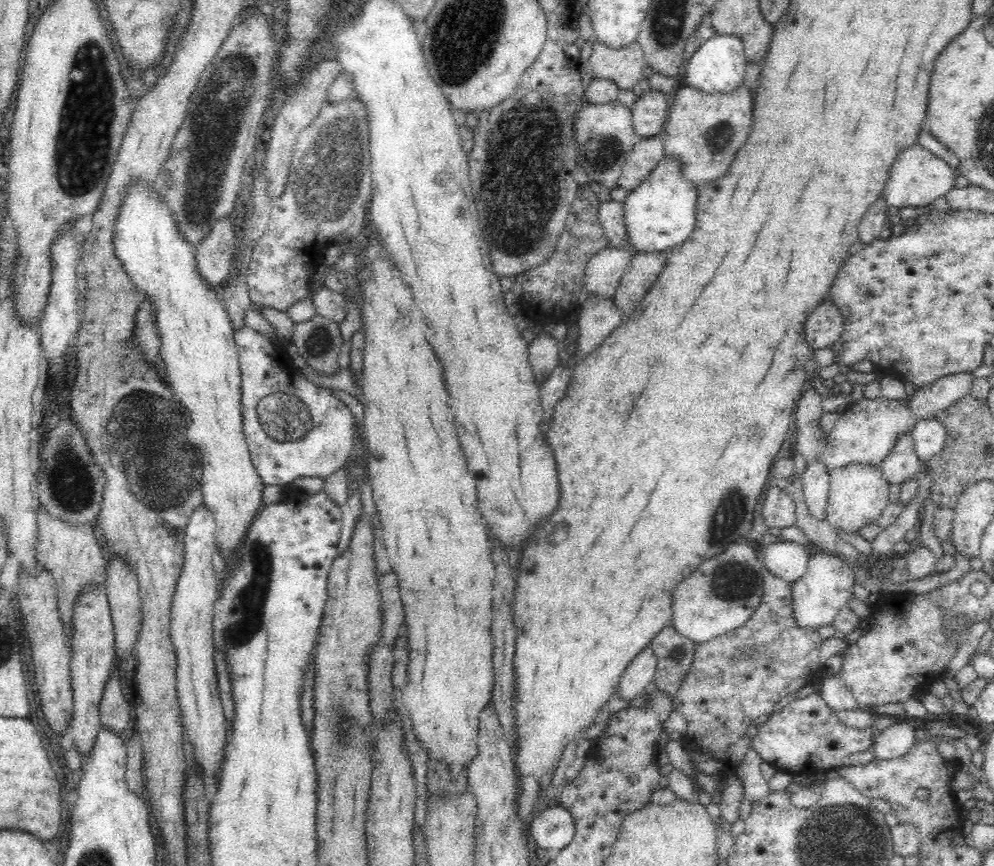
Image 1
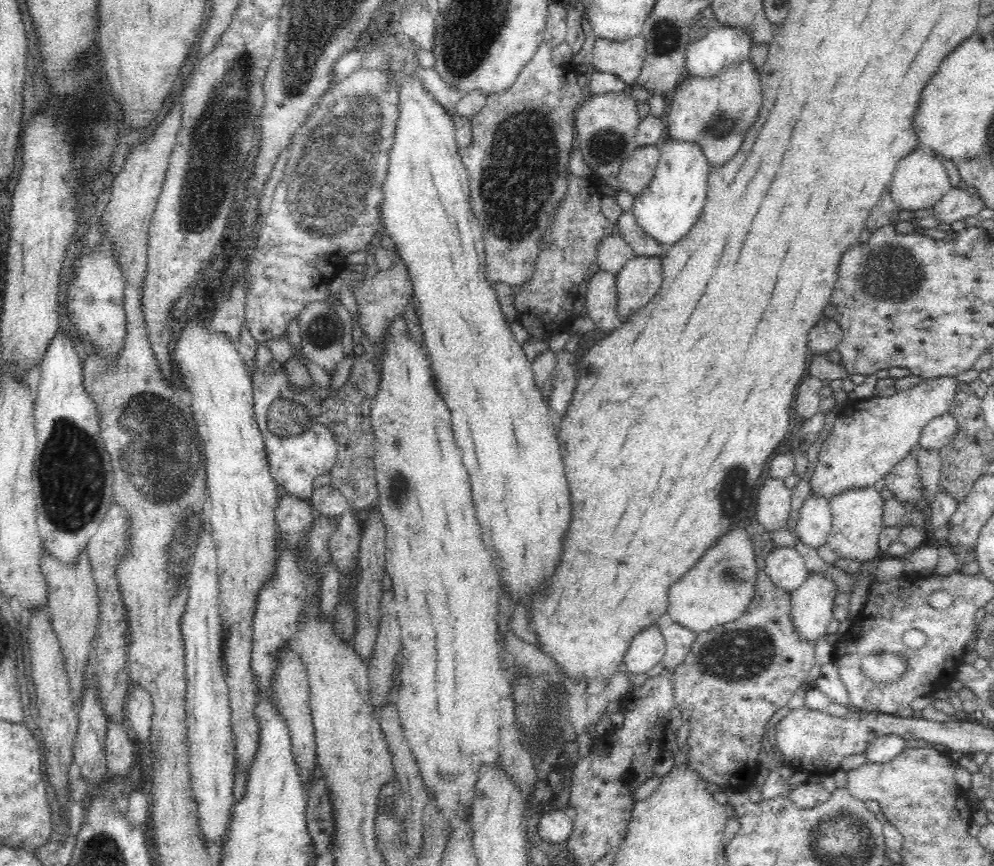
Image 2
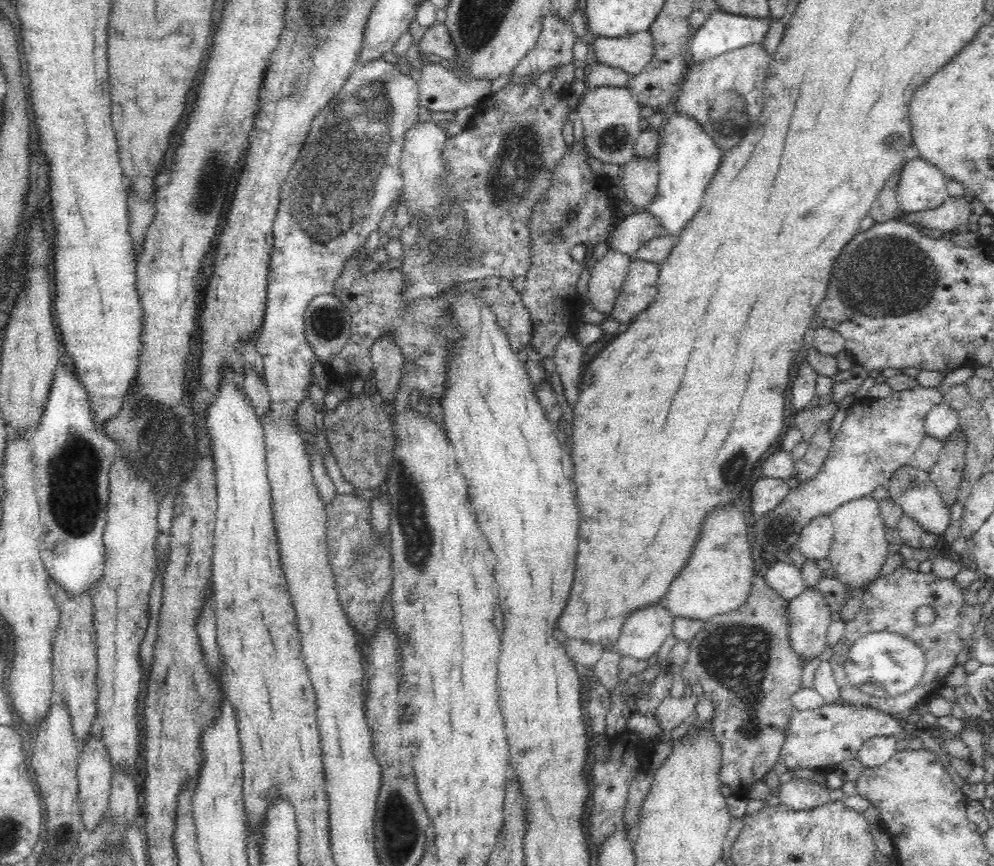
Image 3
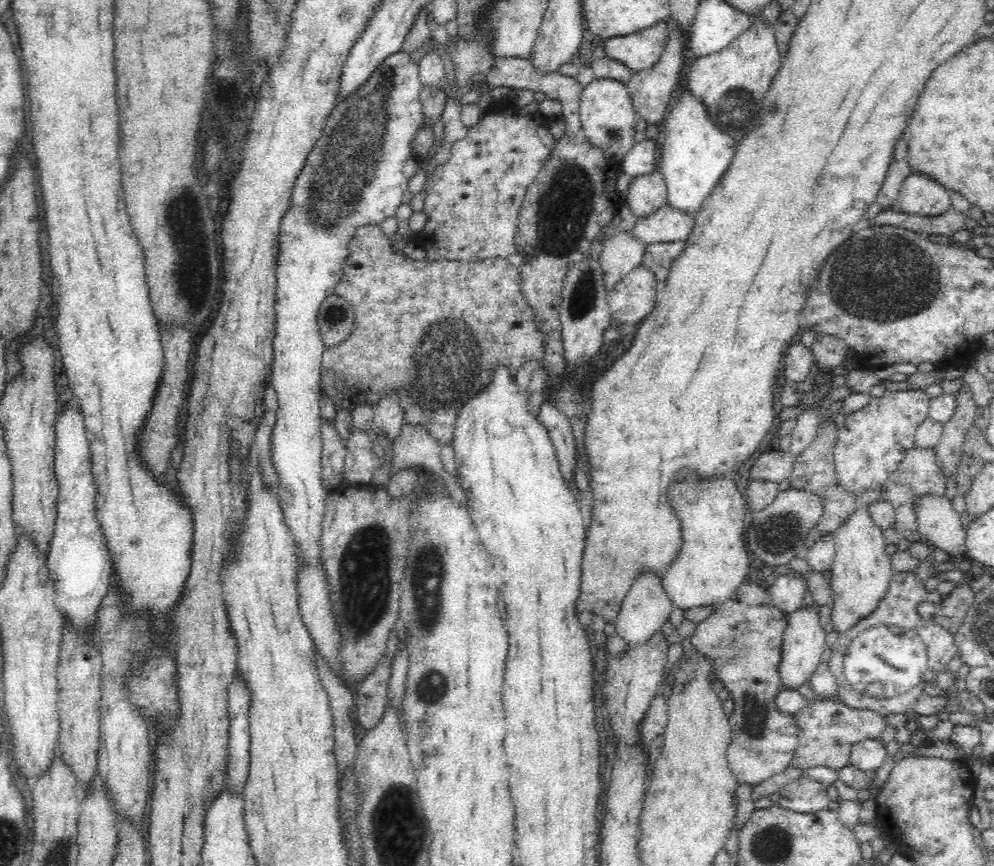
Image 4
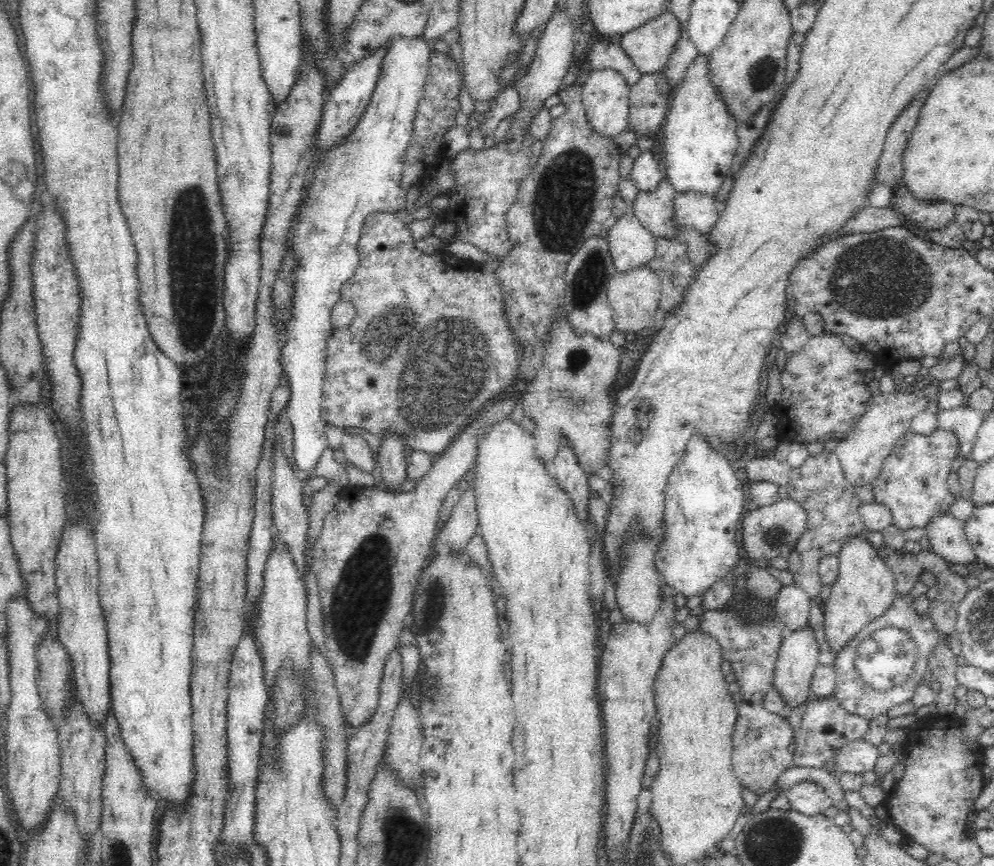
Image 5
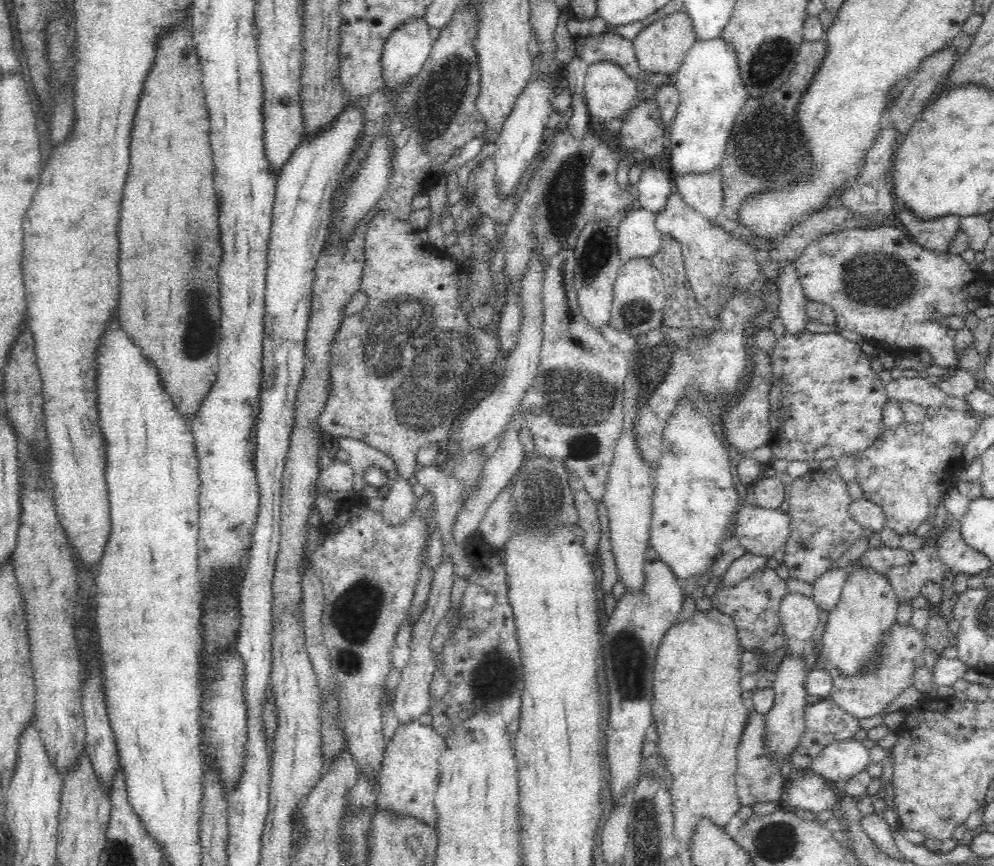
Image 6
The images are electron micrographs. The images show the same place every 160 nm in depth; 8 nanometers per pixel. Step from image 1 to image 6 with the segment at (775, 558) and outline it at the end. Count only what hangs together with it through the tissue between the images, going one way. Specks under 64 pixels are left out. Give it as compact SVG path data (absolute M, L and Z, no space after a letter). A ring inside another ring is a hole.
M789 591L782 598L779 606L785 635L804 641L817 635L821 628L818 607L810 597Z

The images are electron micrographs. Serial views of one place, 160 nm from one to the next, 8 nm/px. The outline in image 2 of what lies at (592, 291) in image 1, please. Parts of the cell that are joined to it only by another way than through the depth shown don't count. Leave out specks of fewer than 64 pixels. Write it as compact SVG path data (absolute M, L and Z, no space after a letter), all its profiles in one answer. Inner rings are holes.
M612 233L603 238L598 245L596 263L600 271L606 271L614 276L631 259L634 258L632 249L622 240L620 233Z

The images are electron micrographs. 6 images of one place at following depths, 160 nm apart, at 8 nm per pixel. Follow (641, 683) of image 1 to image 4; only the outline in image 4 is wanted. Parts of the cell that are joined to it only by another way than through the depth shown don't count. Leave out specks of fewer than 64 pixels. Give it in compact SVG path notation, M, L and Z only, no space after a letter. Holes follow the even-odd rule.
M644 573L644 576L640 576L632 584L632 588L626 593L622 601L622 606L614 622L615 632L630 647L648 642L657 632L660 632L669 620L672 605L672 601L664 592L660 575Z

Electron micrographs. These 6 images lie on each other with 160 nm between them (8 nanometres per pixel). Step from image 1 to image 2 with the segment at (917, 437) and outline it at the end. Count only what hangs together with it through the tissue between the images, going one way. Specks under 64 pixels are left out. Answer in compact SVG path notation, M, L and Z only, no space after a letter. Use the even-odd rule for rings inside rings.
M950 413L933 418L922 430L917 450L926 450L927 452L939 451L954 440L957 431L958 424Z

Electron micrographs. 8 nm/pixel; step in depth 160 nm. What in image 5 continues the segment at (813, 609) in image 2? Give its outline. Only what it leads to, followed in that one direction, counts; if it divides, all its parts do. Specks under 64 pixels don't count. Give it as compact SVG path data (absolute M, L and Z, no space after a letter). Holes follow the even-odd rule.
M809 625L800 626L796 630L785 633L777 656L773 686L785 698L786 707L792 709L812 698L810 694L811 680L815 668L819 664L820 653L820 644L816 641L814 629Z

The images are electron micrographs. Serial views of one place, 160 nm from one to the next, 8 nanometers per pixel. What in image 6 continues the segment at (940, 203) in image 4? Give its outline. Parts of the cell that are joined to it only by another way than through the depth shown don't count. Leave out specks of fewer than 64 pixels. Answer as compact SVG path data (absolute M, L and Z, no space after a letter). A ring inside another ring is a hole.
M896 203L894 218L902 222L906 232L924 248L937 250L938 252L948 251L948 245L954 235L960 229L959 216L948 214L939 216L935 220L922 220L916 216L907 206Z

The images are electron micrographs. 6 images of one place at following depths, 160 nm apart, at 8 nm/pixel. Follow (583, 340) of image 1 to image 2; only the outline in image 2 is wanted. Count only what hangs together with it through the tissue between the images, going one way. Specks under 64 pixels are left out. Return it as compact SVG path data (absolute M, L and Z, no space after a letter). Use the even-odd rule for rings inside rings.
M598 271L587 283L585 306L594 324L594 330L611 332L620 323L617 316L618 293L616 277L606 271Z

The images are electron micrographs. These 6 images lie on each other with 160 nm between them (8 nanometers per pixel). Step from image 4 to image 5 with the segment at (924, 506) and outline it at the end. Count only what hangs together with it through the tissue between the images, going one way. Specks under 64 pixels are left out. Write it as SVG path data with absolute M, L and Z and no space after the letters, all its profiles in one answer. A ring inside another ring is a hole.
M950 512L932 516L924 526L931 549L948 563L970 567L977 562L965 533L965 521L954 518Z

